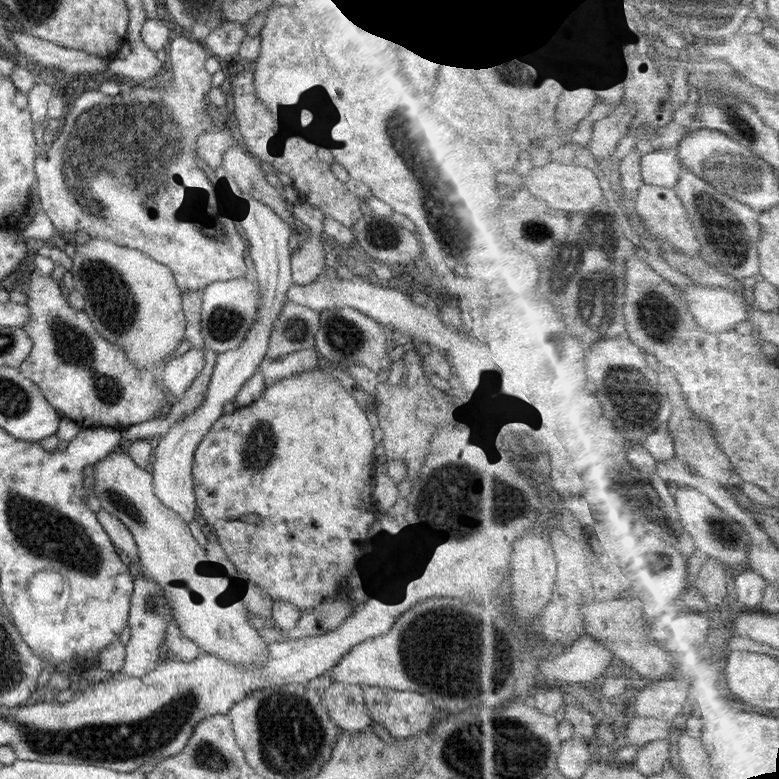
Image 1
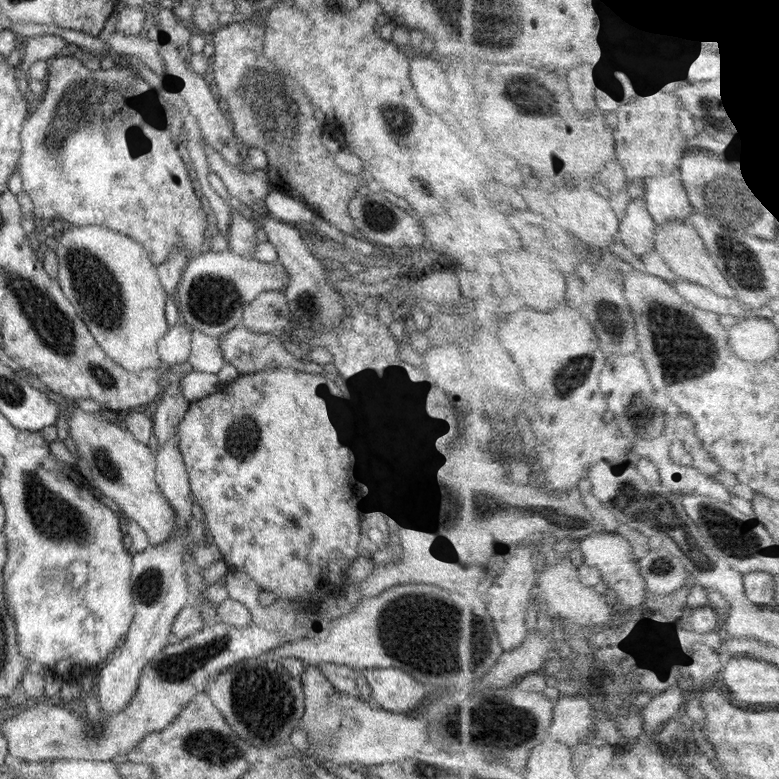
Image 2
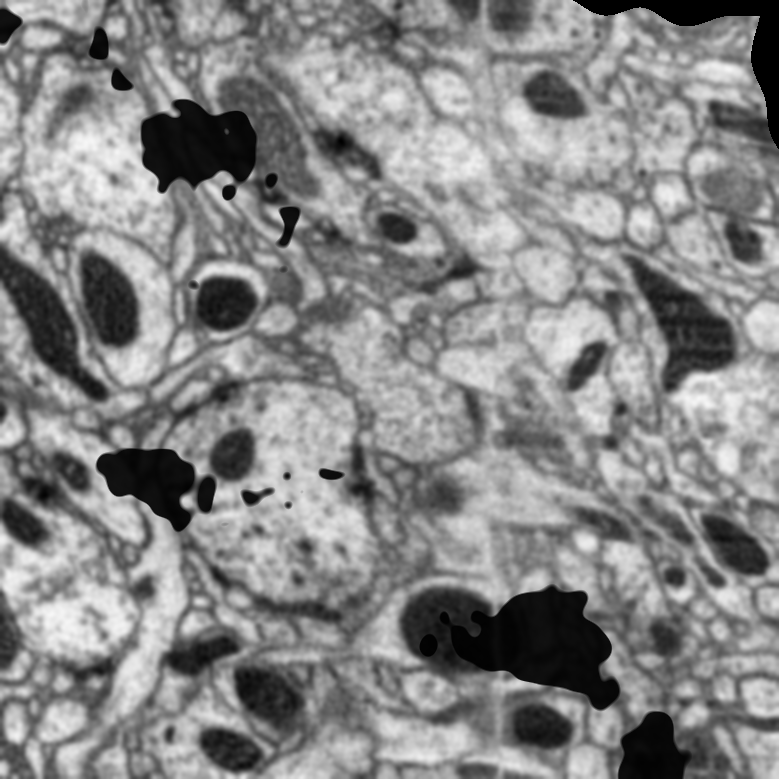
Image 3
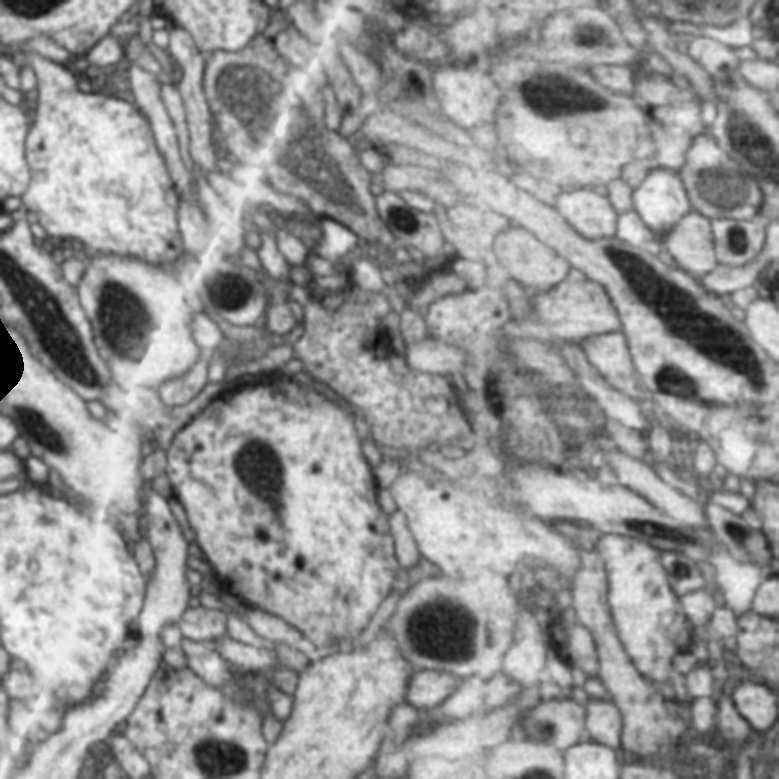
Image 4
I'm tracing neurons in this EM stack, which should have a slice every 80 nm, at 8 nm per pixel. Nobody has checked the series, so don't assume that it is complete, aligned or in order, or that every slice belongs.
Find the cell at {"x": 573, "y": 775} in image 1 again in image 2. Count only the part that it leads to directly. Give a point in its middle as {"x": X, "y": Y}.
{"x": 573, "y": 724}

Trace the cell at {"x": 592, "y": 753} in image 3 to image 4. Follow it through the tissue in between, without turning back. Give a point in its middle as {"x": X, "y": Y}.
{"x": 593, "y": 771}

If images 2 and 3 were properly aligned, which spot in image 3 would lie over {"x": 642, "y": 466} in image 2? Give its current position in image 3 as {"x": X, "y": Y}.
{"x": 648, "y": 468}

